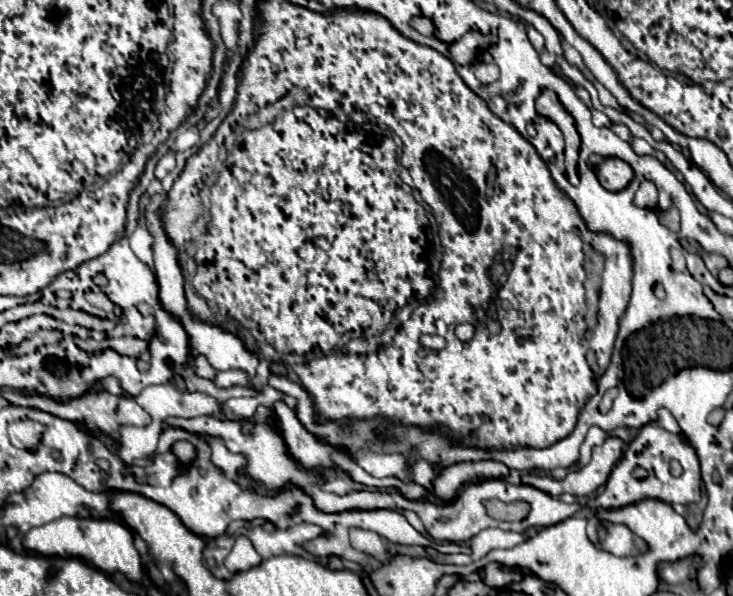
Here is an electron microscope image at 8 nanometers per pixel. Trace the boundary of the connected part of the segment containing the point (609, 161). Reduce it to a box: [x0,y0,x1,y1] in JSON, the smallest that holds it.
[598,158,634,190]

